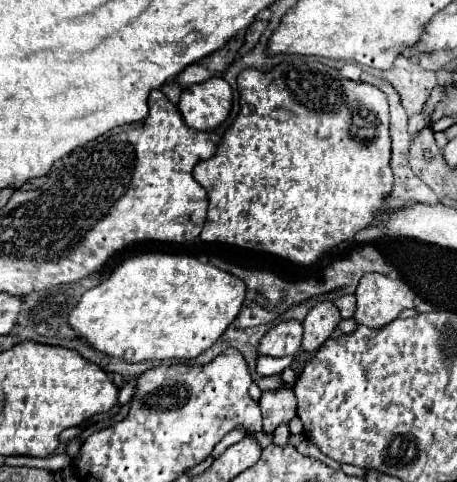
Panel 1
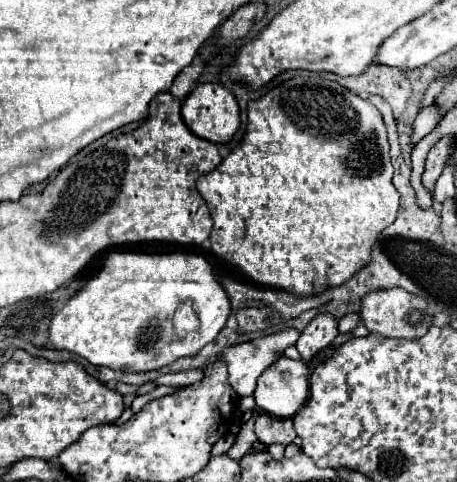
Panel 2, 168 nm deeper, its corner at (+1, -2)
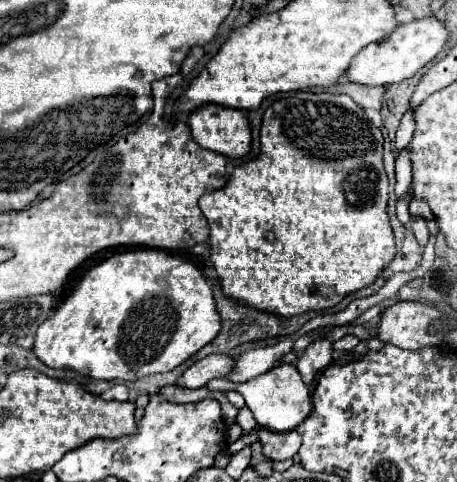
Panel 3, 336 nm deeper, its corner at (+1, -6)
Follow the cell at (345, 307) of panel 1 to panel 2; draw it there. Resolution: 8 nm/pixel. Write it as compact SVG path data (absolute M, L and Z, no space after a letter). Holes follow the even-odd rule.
M346 313L346 315L338 321L338 329L340 329L342 333L350 333L358 323L360 323L360 315L358 315L358 313Z

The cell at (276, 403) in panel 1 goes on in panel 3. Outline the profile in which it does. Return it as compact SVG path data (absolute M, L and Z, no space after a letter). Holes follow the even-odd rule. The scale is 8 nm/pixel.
M258 429L260 435L260 445L262 451L268 459L272 461L284 461L284 459L292 459L298 449L300 449L300 435L296 431L288 431L288 433L274 433L274 431L264 431Z

